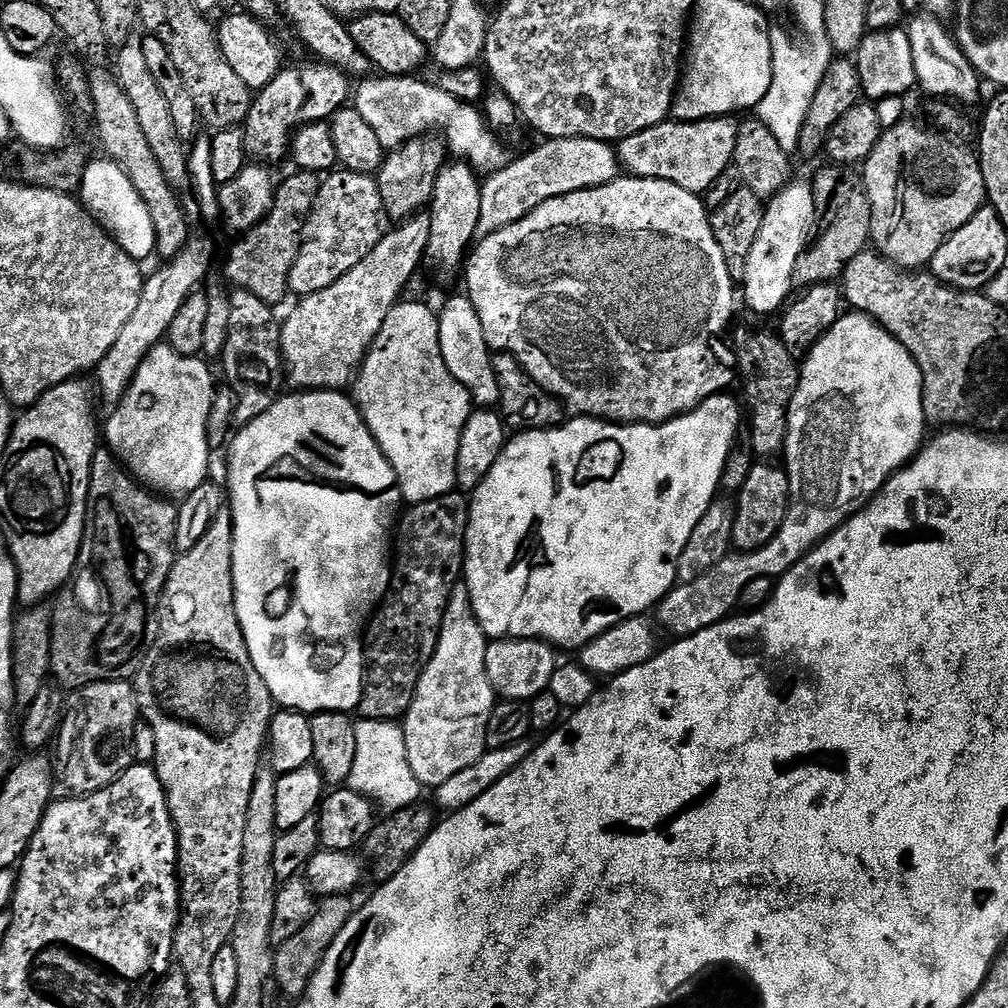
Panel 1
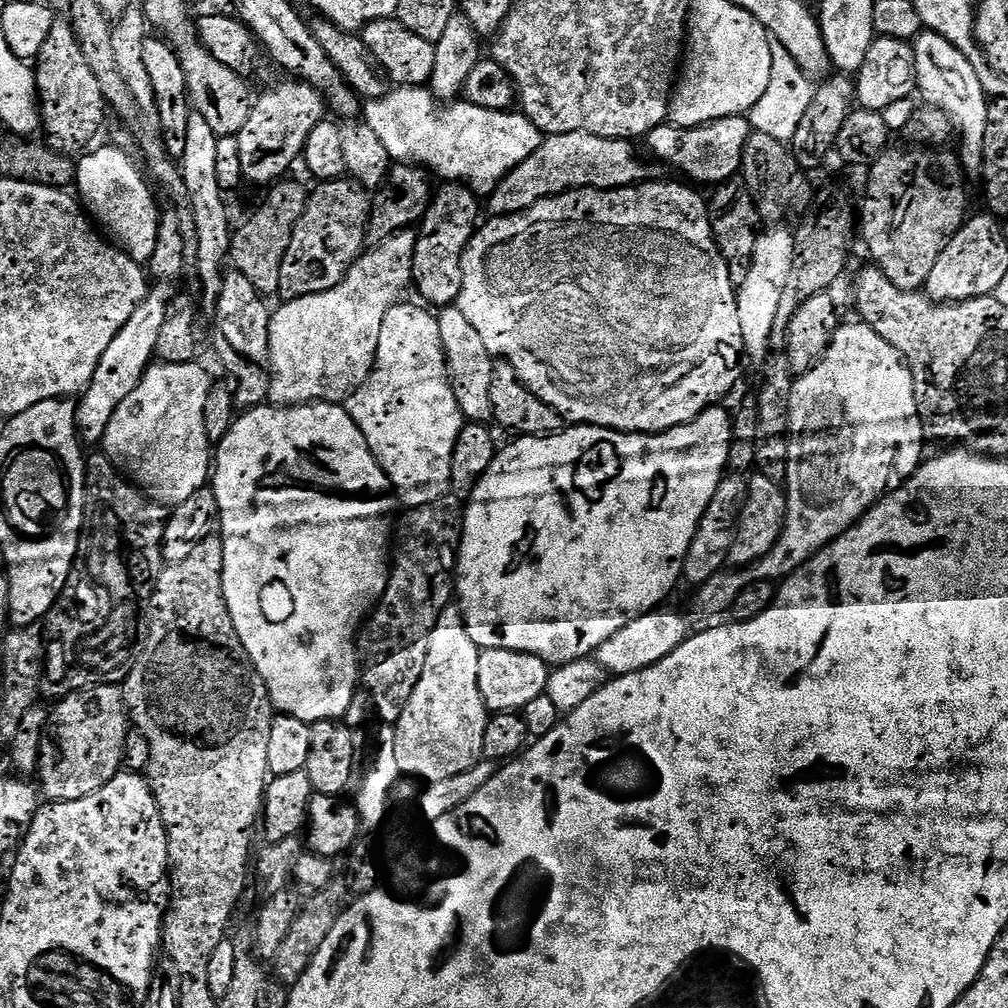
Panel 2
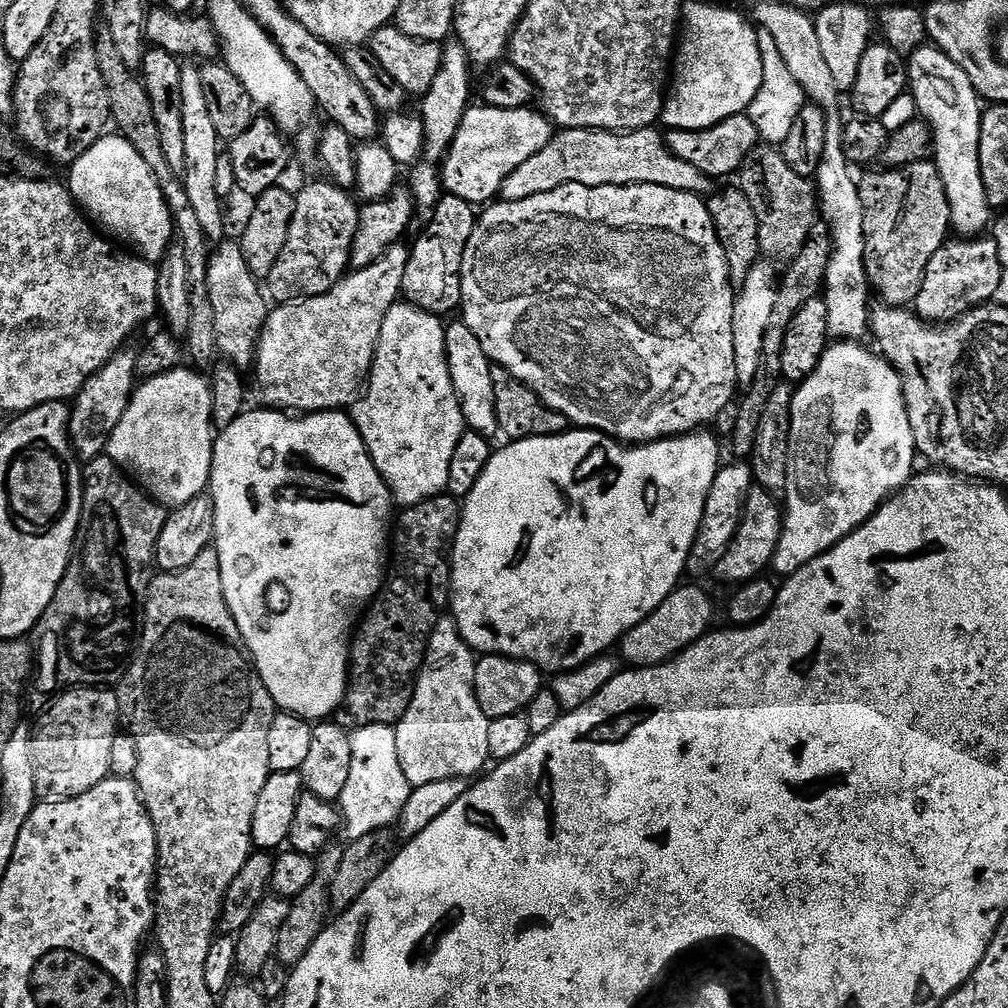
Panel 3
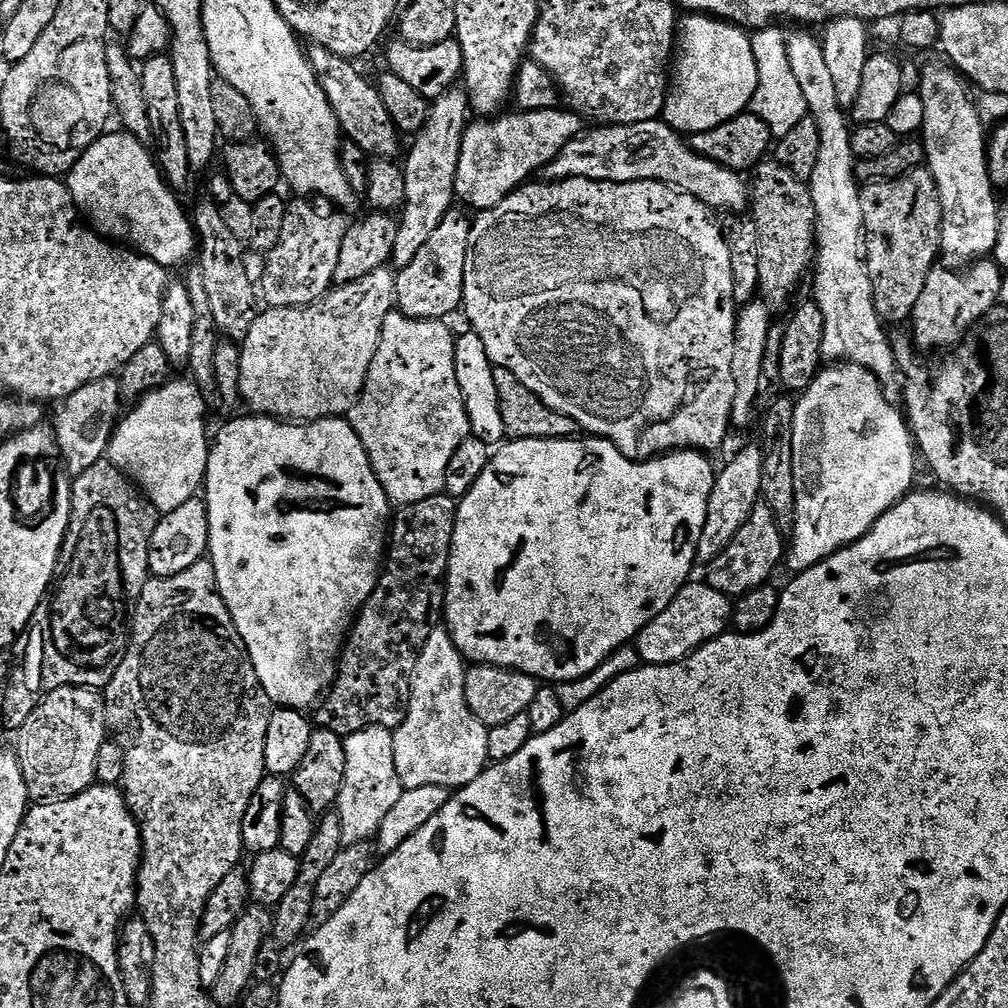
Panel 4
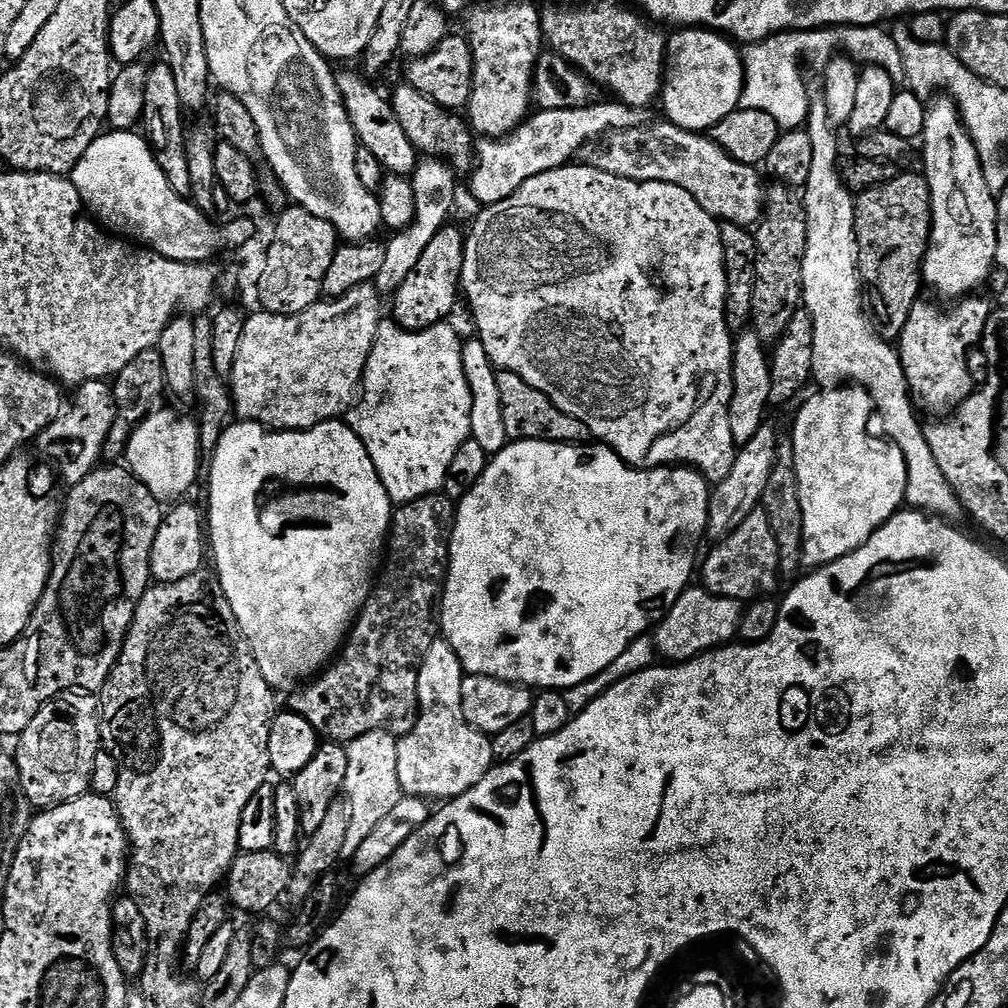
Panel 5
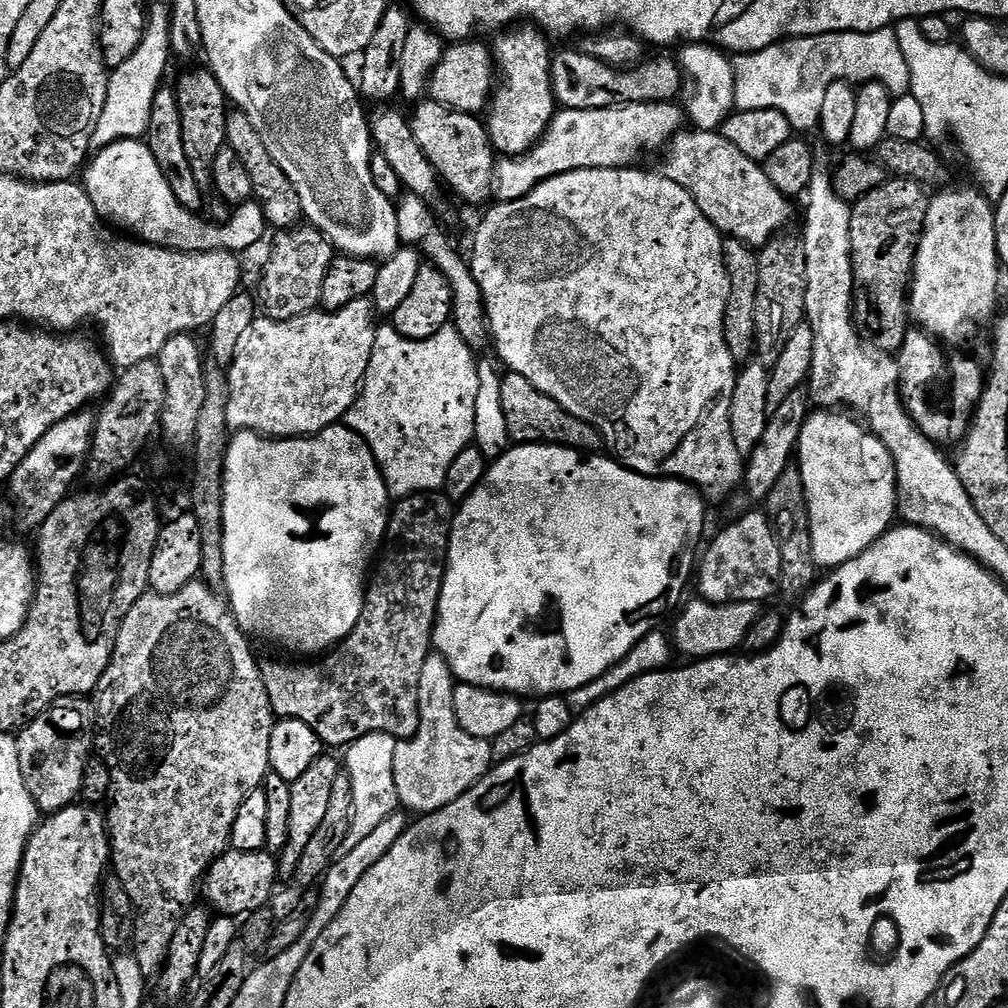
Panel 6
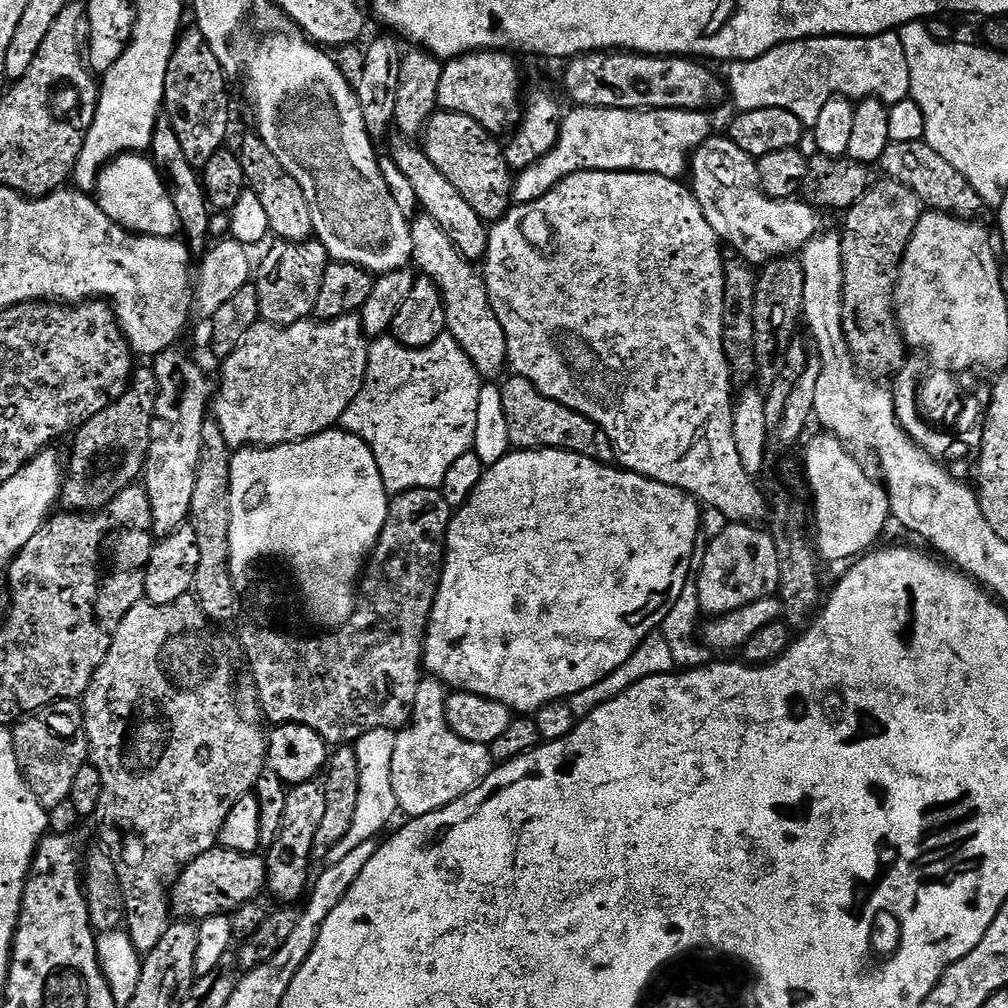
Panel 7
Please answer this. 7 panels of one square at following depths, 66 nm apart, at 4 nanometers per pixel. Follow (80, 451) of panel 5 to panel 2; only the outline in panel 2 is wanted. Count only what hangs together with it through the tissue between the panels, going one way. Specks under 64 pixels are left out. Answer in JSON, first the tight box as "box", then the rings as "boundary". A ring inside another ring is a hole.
{"box":[76,286,170,445],"boundary":[[[156,286],[149,291],[147,298],[130,314],[126,326],[118,330],[114,342],[106,346],[106,354],[98,358],[98,366],[94,370],[94,378],[88,383],[76,405],[76,430],[85,445],[99,445],[106,434],[106,426],[110,426],[110,418],[114,418],[114,410],[134,394],[140,384],[144,372],[153,363],[158,334],[162,331],[162,322],[170,315],[168,308],[167,287]]]}

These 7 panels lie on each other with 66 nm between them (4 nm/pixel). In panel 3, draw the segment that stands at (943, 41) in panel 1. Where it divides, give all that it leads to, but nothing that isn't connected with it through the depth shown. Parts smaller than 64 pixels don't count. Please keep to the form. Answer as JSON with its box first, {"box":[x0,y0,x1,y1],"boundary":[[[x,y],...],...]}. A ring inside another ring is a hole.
{"box":[907,46,994,238],"boundary":[[[923,46],[907,57],[910,93],[919,115],[932,130],[934,163],[946,186],[952,210],[951,231],[960,238],[976,238],[994,216],[986,198],[986,186],[980,169],[980,117],[982,101],[974,90],[966,70],[935,46]]]}

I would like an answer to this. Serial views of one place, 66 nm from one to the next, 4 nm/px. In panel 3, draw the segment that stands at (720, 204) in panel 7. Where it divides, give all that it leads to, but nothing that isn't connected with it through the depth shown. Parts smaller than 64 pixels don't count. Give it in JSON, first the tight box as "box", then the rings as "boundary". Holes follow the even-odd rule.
{"box":[500,127,713,200],"boundary":[[[659,127],[639,128],[633,132],[598,132],[594,128],[566,128],[557,131],[551,142],[534,158],[524,162],[500,188],[500,196],[506,200],[521,200],[534,194],[546,194],[550,190],[558,190],[563,184],[581,184],[582,186],[626,186],[627,184],[653,184],[666,186],[670,190],[711,193],[713,181],[698,170],[698,166],[690,166],[690,162],[682,162],[666,143],[666,136]]]}

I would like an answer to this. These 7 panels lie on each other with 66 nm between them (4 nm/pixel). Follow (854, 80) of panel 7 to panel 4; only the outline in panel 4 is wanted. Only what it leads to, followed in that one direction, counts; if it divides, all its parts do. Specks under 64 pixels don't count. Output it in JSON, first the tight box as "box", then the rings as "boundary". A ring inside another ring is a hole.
{"box":[750,26,808,138],"boundary":[[[769,26],[751,33],[754,62],[758,62],[758,86],[754,90],[750,110],[758,118],[762,118],[762,122],[766,122],[766,126],[770,126],[773,137],[776,138],[790,134],[790,130],[794,130],[794,126],[798,126],[798,122],[802,122],[808,116],[806,98],[802,98],[802,90],[794,78],[794,70],[790,70],[790,58],[786,54],[788,37],[783,31],[780,33],[778,29],[779,27]]]}

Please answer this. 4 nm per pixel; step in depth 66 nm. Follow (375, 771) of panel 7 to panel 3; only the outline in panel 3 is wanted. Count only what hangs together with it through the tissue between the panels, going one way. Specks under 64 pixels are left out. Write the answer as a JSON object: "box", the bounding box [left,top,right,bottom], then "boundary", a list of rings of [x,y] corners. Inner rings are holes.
{"box":[338,725,413,841],"boundary":[[[393,725],[362,726],[355,729],[351,737],[350,778],[346,781],[346,790],[342,790],[338,807],[342,817],[343,831],[348,831],[347,839],[354,841],[383,828],[391,829],[399,821],[400,812],[406,806],[413,787],[406,778],[406,774],[402,774],[402,762],[398,762],[398,738]]]}

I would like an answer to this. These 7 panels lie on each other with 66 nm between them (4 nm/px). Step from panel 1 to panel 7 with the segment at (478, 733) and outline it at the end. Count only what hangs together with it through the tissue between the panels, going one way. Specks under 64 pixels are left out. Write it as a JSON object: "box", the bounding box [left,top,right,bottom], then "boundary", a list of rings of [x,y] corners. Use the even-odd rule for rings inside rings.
{"box":[390,678,494,818],"boundary":[[[435,678],[421,679],[418,694],[414,698],[412,719],[409,720],[407,728],[401,728],[396,732],[394,762],[390,770],[390,778],[394,782],[394,798],[398,798],[398,809],[403,815],[405,812],[405,817],[408,818],[425,816],[434,810],[453,804],[455,800],[477,788],[494,767],[492,755],[488,753],[488,745],[466,742],[450,730],[444,713],[445,695],[445,685],[441,684],[439,680]]]}

